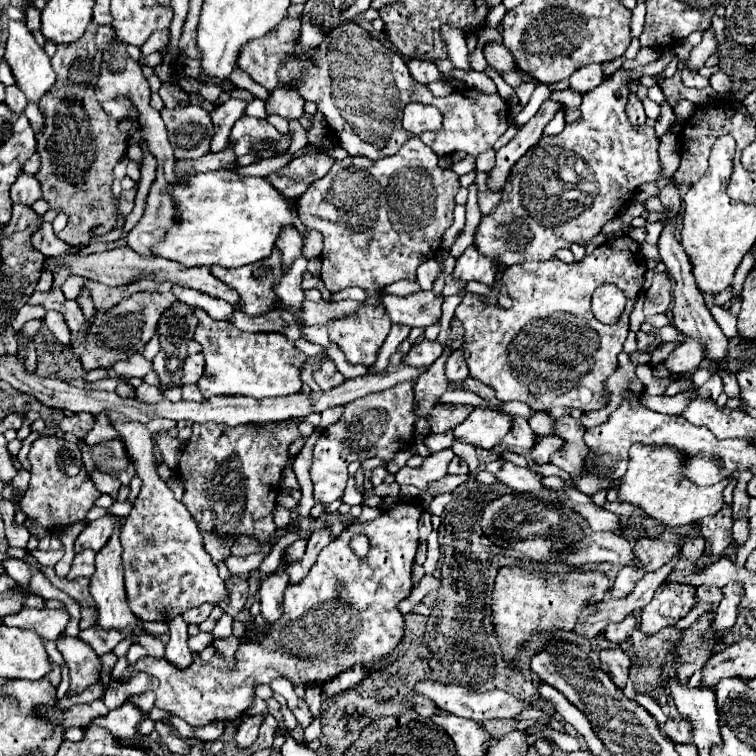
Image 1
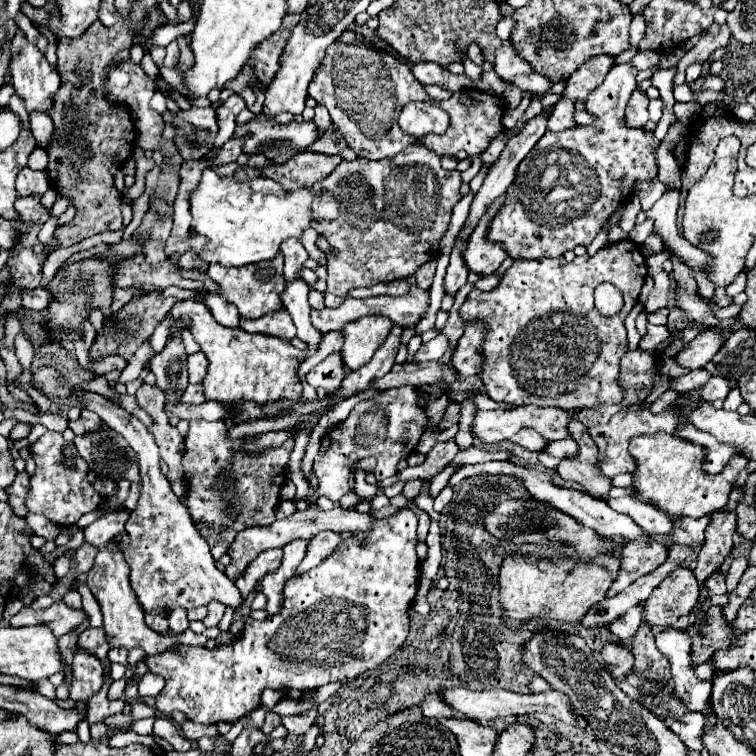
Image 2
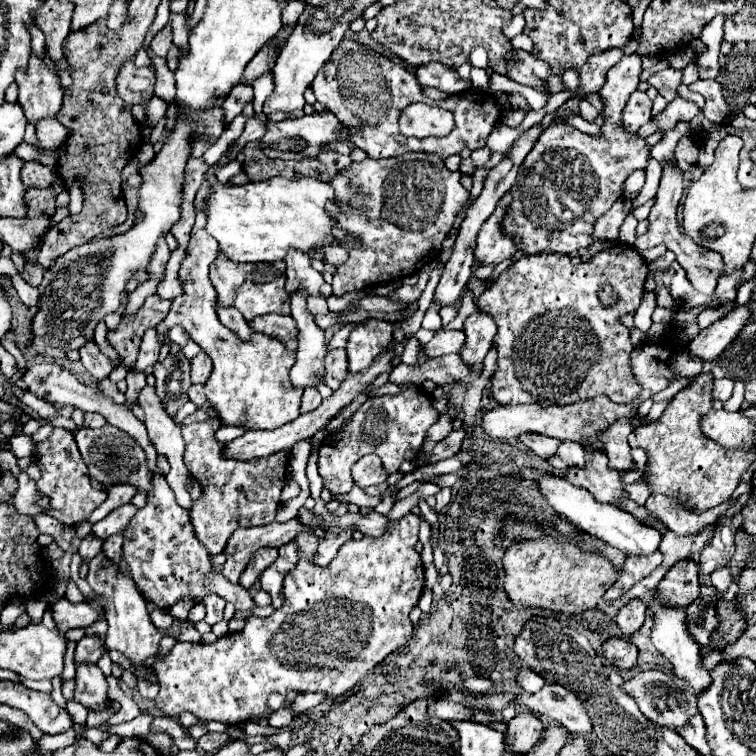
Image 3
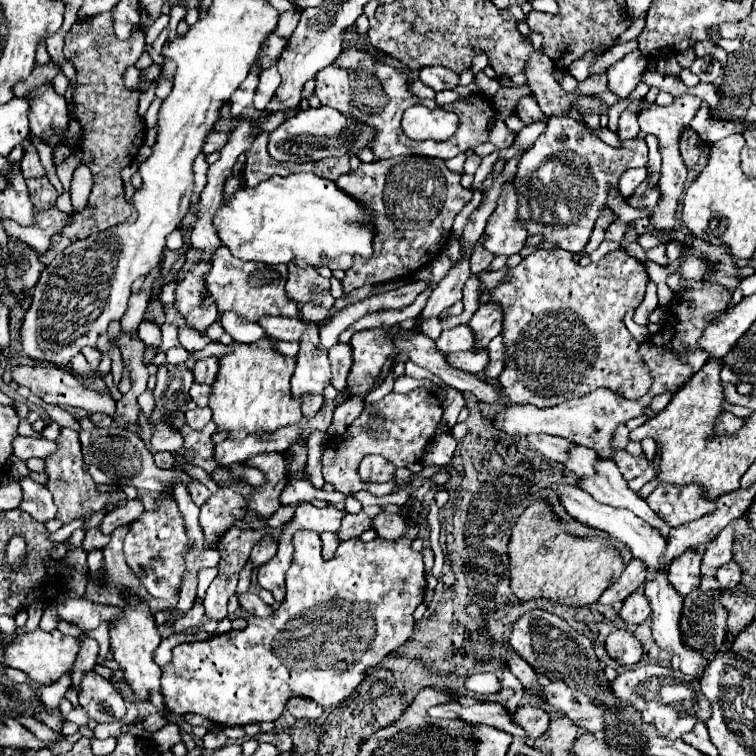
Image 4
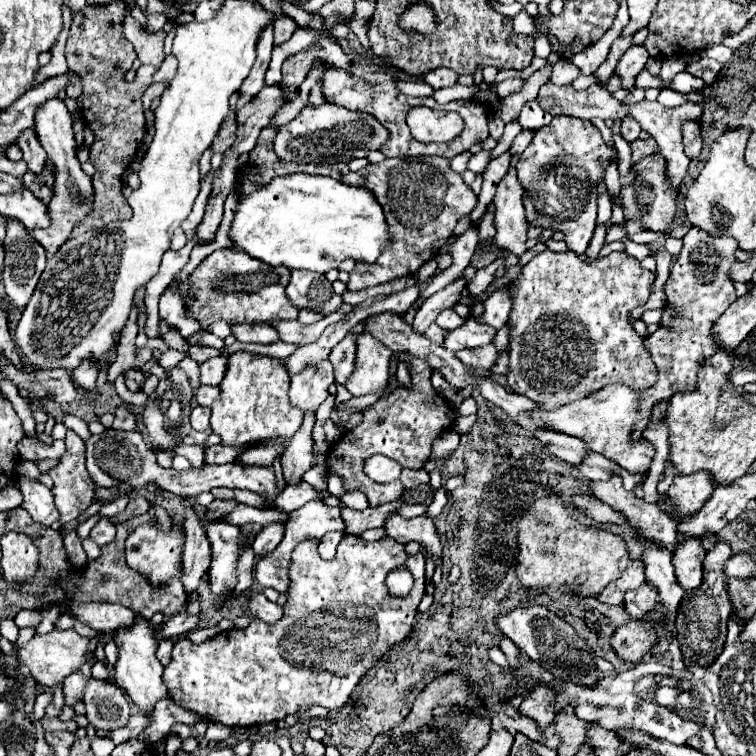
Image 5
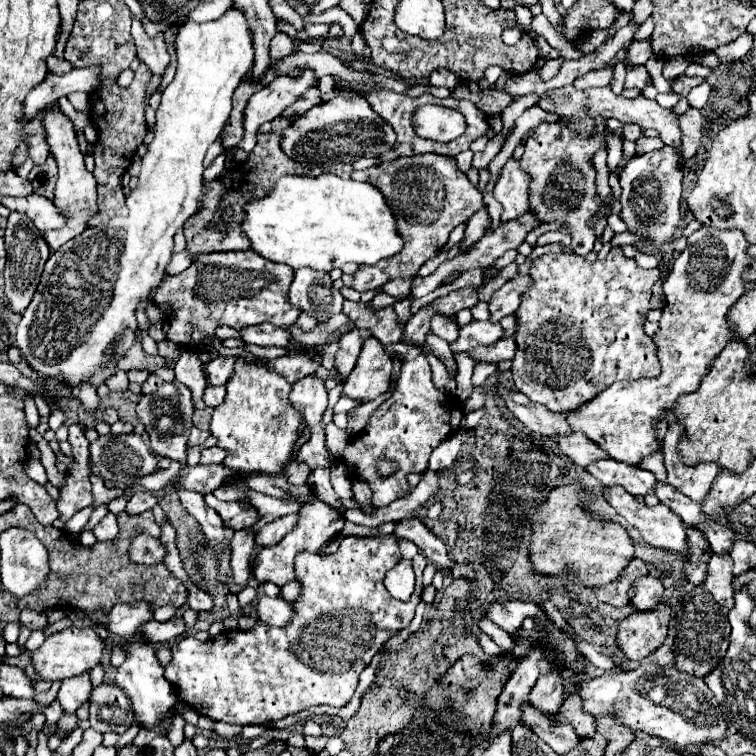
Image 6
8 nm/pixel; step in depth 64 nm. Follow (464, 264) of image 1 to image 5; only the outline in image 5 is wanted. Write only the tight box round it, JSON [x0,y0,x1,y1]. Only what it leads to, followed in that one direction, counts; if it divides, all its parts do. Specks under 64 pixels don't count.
[492,168,528,256]

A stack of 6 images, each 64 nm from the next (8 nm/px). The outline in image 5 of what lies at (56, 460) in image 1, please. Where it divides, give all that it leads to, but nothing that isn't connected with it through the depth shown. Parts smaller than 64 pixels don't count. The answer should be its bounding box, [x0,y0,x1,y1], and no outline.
[48,430,98,524]

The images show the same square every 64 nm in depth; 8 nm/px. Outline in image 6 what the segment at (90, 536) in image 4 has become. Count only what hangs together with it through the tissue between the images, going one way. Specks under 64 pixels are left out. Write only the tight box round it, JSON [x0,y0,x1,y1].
[92,514,118,542]

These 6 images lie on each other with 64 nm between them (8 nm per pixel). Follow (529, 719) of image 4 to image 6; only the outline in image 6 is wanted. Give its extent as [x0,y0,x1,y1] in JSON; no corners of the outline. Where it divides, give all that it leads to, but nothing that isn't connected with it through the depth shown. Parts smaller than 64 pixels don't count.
[528,666,564,716]

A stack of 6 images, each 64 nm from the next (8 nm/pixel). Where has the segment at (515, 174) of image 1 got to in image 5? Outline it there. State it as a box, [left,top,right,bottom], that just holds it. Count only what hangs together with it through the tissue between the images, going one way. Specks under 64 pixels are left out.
[516,46,658,254]

